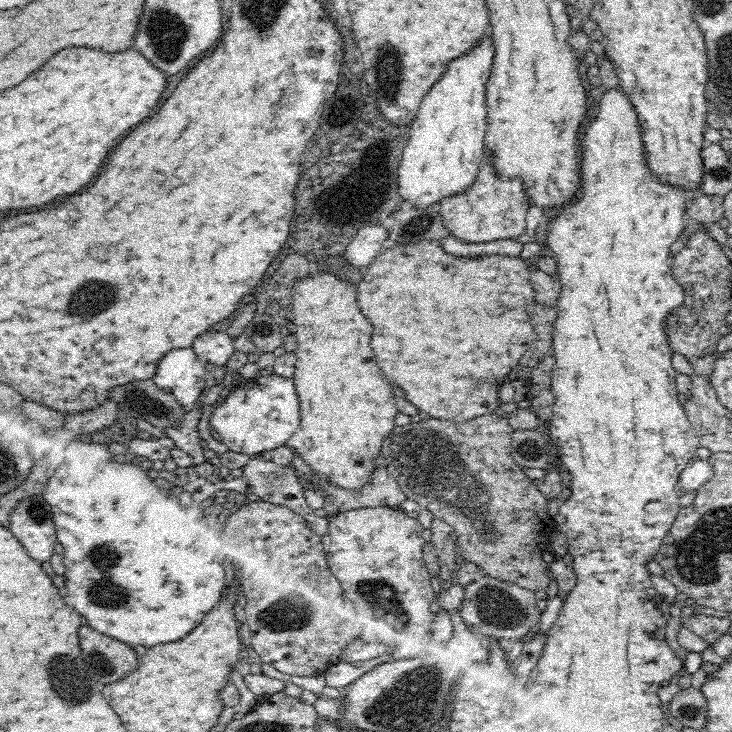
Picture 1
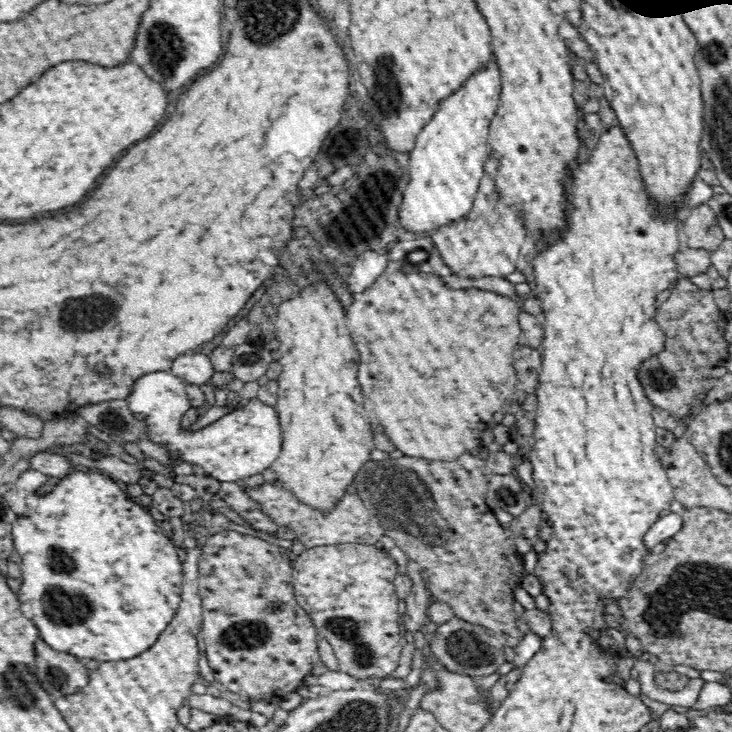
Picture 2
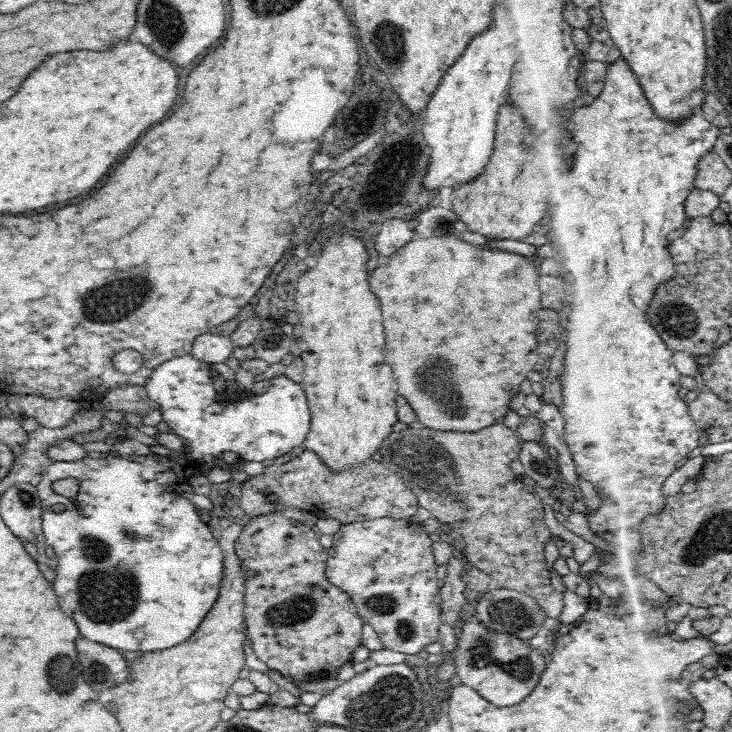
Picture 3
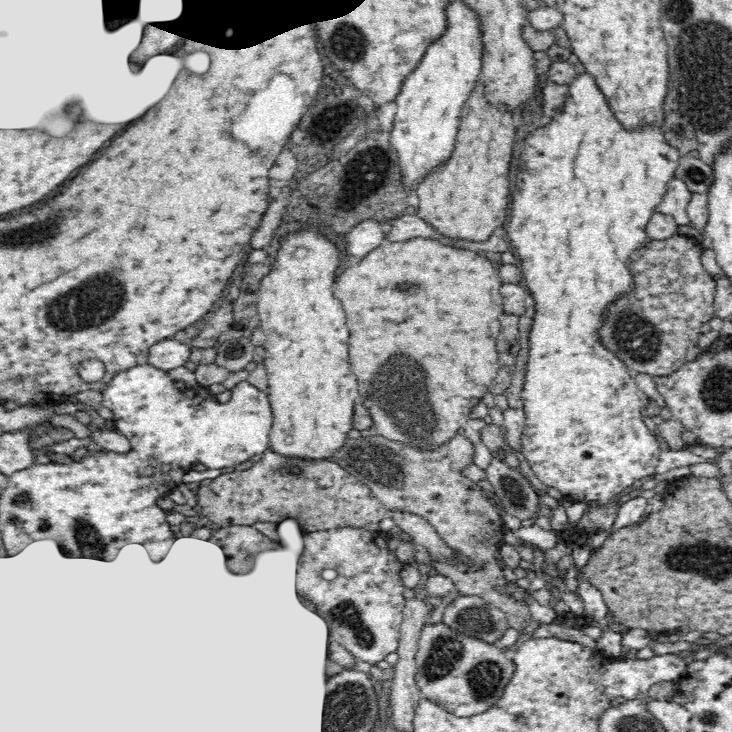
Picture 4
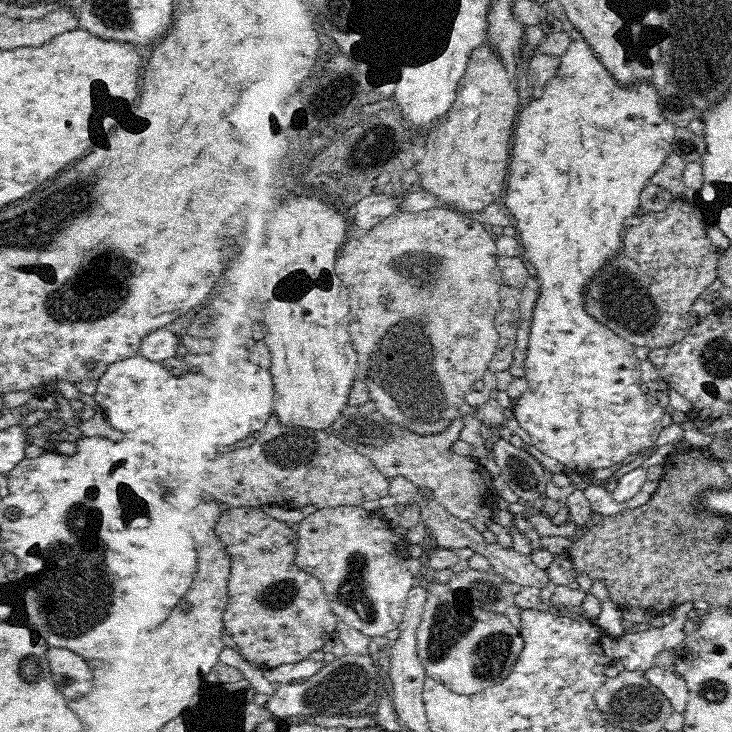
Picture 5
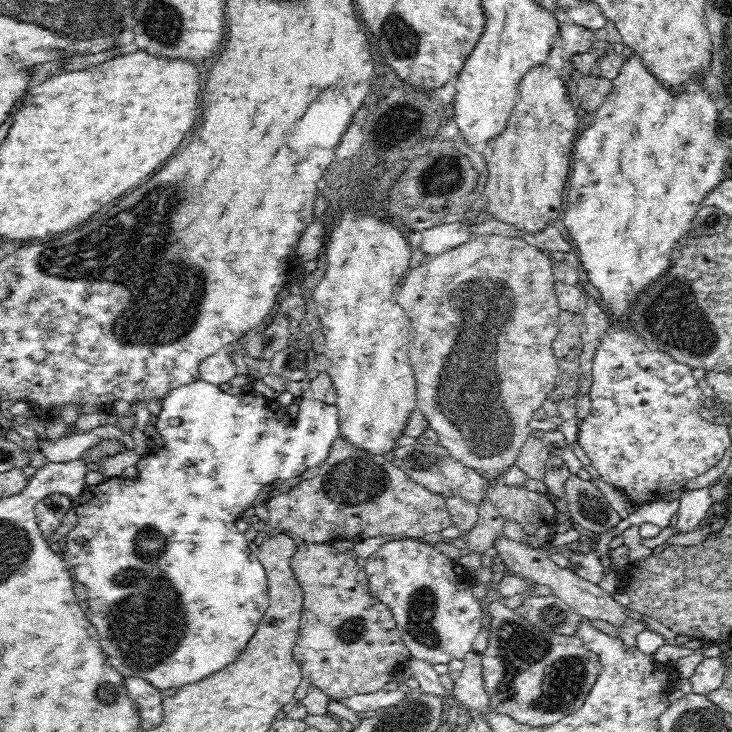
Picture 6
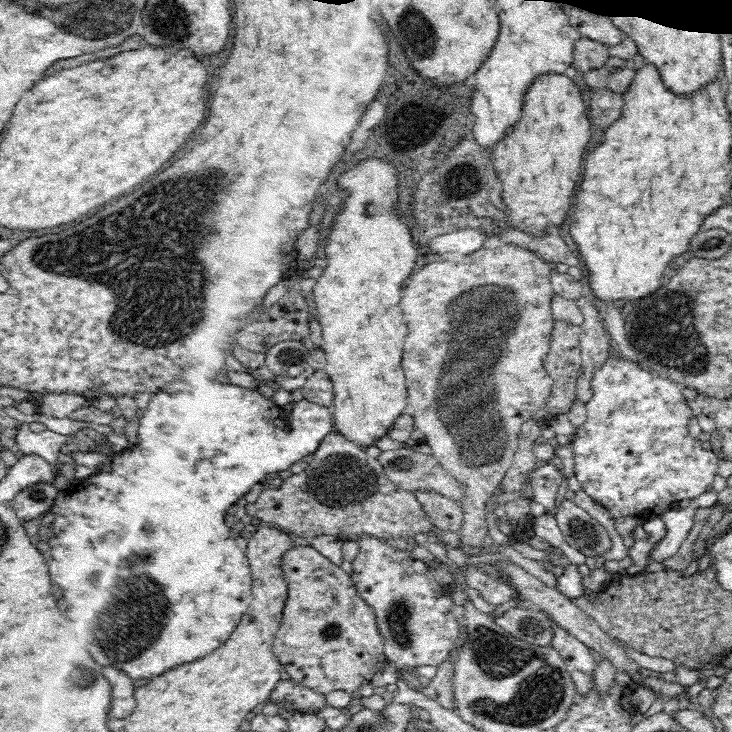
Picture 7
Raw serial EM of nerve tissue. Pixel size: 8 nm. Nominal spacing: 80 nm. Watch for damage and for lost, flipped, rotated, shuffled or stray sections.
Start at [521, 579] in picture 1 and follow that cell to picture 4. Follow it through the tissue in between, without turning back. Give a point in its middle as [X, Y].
[428, 483]

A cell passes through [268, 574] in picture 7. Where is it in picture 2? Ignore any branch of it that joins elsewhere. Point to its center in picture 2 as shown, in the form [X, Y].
[130, 710]

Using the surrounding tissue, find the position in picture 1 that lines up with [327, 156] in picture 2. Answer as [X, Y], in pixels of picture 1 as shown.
[331, 123]

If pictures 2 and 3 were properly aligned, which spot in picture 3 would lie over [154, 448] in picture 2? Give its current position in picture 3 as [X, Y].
[182, 435]

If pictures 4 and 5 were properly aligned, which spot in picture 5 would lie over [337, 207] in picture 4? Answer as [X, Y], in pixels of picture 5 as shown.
[335, 185]

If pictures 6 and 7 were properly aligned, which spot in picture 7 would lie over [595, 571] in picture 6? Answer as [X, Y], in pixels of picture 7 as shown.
[577, 587]

